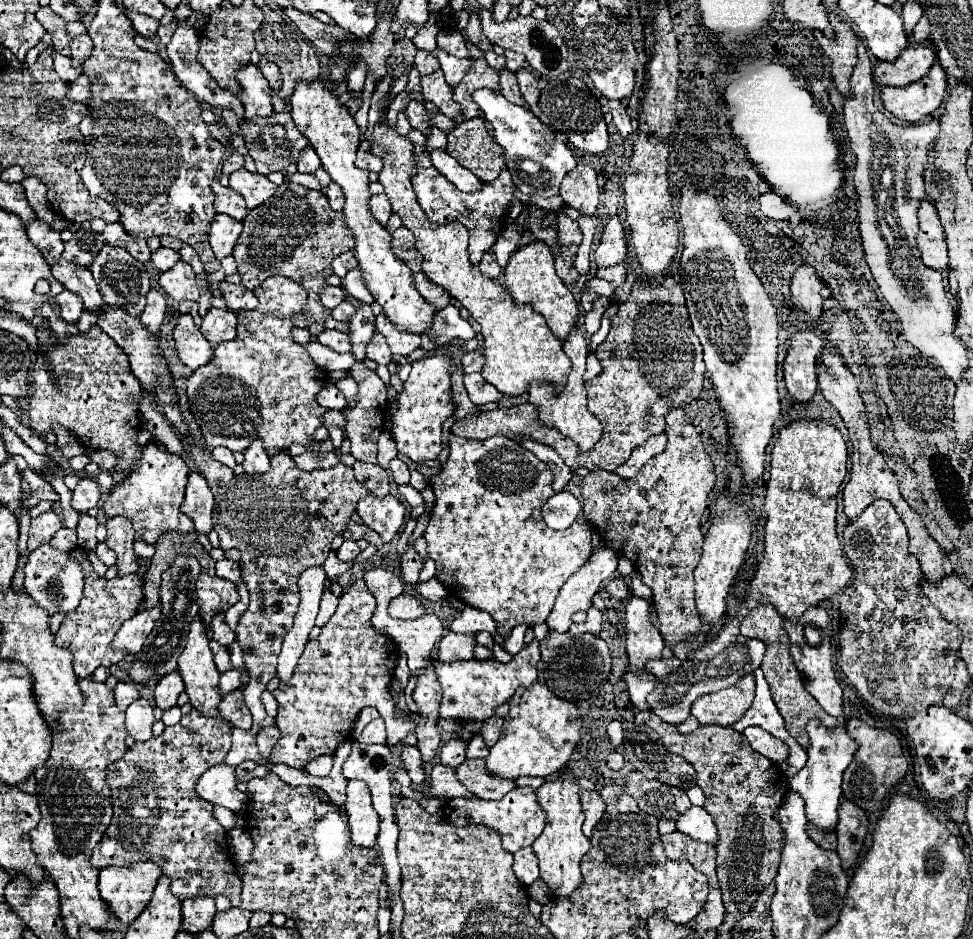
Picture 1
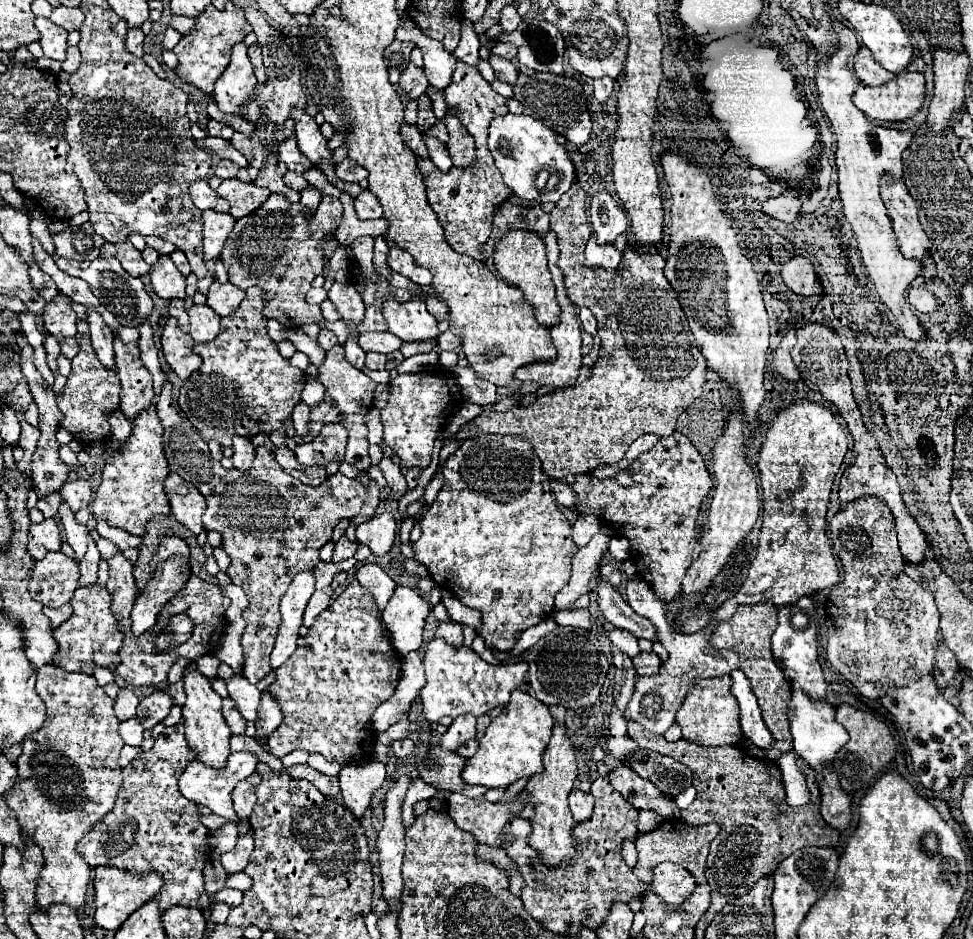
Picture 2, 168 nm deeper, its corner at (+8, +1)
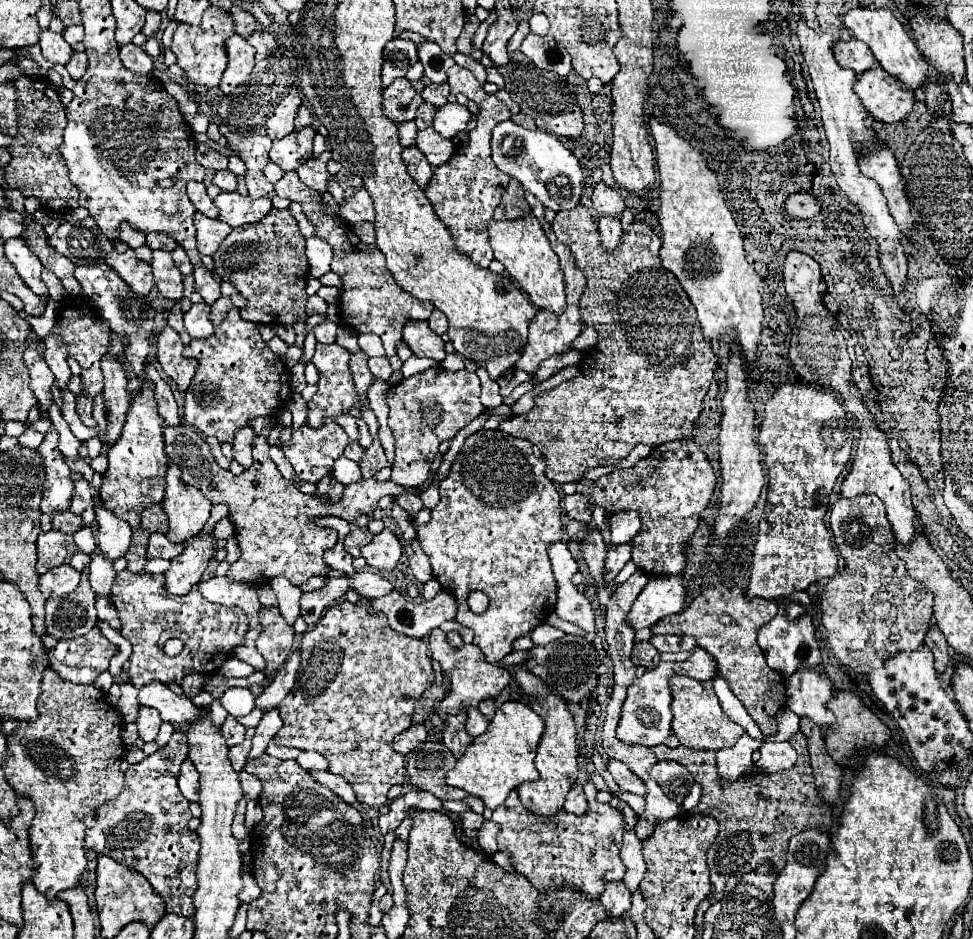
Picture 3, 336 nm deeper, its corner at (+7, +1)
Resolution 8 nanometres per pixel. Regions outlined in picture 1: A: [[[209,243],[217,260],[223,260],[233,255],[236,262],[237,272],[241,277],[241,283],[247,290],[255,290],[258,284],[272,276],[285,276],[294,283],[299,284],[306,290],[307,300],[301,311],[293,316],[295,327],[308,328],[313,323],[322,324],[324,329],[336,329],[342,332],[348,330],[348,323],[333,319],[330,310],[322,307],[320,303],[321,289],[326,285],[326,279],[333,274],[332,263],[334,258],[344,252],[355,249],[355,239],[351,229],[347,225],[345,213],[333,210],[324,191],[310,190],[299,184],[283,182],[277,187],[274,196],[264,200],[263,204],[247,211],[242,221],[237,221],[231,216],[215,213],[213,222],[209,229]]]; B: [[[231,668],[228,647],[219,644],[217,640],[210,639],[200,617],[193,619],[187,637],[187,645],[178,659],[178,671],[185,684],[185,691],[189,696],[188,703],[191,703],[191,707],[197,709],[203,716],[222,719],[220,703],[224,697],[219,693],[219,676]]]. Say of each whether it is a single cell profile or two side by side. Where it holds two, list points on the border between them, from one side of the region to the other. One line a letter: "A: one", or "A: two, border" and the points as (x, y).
A: two, border (242, 221), (242, 228), (232, 247), (232, 254)
B: two, border (210, 639), (208, 647), (212, 653), (213, 663), (220, 673)

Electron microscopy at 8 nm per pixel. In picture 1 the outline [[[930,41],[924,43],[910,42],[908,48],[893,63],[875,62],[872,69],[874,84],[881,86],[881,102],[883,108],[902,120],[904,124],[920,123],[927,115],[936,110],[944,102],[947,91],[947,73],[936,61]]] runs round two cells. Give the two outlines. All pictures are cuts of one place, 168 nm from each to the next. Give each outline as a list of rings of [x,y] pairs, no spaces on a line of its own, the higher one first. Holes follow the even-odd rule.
[[[930,41],[910,42],[908,48],[893,63],[875,62],[872,69],[874,84],[879,86],[901,87],[913,84],[927,75],[937,55]]]
[[[936,62],[924,78],[913,84],[883,86],[879,92],[883,108],[904,124],[920,123],[944,102],[947,77],[944,68]]]

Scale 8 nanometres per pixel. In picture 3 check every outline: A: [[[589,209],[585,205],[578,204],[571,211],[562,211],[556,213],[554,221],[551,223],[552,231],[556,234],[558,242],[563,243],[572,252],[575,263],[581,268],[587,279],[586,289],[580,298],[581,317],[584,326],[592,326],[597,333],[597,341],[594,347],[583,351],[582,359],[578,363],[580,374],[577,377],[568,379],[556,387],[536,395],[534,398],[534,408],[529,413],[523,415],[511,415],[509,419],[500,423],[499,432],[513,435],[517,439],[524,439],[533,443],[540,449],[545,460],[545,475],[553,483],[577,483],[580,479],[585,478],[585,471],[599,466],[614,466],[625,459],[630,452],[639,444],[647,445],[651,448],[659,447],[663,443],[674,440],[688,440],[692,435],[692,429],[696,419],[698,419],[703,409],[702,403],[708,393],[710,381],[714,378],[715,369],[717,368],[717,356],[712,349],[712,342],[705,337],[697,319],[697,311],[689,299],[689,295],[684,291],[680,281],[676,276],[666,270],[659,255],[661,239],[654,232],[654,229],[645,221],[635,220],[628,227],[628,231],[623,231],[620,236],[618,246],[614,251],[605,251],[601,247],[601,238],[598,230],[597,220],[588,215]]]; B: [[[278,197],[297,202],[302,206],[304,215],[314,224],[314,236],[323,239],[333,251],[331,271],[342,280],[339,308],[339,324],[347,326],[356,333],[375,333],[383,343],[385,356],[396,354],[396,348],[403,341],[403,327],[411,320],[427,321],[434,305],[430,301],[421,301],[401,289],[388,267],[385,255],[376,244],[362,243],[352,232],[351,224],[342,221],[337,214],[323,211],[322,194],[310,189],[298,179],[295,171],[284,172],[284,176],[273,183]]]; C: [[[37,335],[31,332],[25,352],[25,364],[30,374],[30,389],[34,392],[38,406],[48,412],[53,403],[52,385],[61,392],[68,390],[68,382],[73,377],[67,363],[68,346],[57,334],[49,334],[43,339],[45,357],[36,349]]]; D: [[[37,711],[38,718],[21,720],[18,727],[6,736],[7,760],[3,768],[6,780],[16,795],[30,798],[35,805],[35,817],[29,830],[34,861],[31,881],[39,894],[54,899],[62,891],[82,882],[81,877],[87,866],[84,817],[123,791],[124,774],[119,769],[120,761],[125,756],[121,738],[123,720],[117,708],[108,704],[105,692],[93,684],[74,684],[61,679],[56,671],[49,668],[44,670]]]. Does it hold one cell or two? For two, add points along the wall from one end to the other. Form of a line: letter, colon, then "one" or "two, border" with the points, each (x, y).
A: one
B: one
C: two, border (45, 357), (45, 363), (50, 369), (55, 382)
D: one

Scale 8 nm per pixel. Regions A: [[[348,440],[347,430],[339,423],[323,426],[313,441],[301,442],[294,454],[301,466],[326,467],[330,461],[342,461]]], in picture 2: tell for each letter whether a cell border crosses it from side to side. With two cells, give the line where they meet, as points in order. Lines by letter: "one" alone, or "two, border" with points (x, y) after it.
A: one

